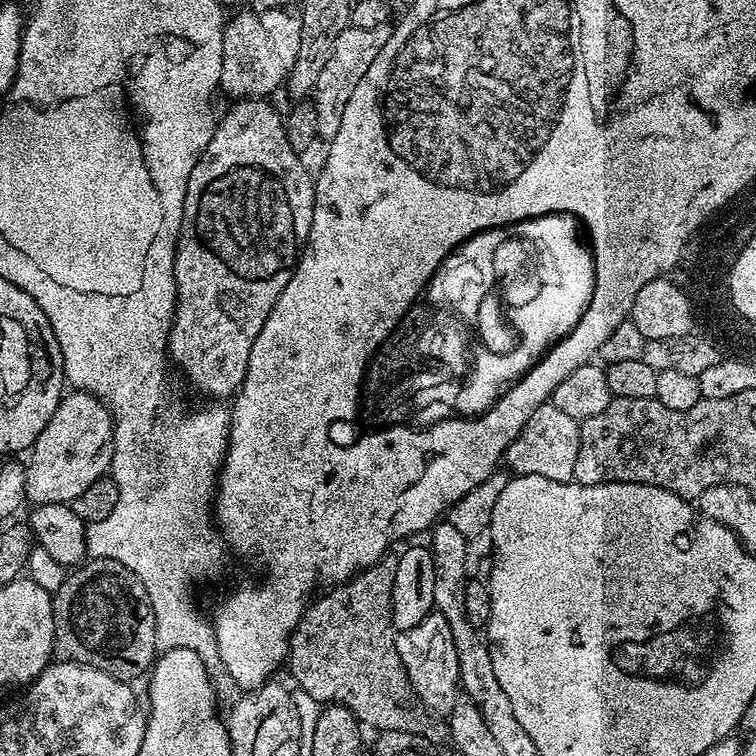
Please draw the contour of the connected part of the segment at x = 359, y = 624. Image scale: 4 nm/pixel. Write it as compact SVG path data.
M385 555L378 563L357 572L351 580L329 587L325 596L317 595L292 631L286 668L292 671L306 695L324 700L320 702L342 703L357 720L369 720L380 732L405 728L436 738L440 726L442 730L441 721L439 724L431 720L436 718L418 706L408 671L396 649L392 591L399 561L399 555Z

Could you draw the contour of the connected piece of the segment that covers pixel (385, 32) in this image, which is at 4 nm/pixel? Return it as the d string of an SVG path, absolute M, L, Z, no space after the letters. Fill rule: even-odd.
M349 26L338 34L334 42L334 50L330 54L330 62L326 62L326 70L318 74L316 87L312 89L310 96L318 110L318 130L325 141L332 140L334 134L338 134L338 126L342 126L342 110L347 100L354 94L358 82L362 82L362 74L370 70L374 58L386 46L386 42L392 36L392 28L388 26L374 29L360 29Z

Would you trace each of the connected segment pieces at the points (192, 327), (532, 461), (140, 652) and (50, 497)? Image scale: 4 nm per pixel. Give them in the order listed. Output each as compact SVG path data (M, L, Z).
M240 98L225 116L221 115L216 122L216 129L206 146L206 150L198 158L194 170L186 186L184 199L184 217L180 227L180 237L176 239L176 257L174 258L174 278L176 279L176 313L172 319L172 329L168 335L168 355L171 363L176 364L184 371L184 376L200 392L212 396L208 398L224 398L220 396L235 397L240 390L240 383L246 378L246 366L250 362L250 350L254 346L254 338L258 338L258 330L266 322L278 294L290 282L310 234L312 215L316 205L316 186L313 173L308 173L308 168L303 164L301 153L290 146L288 135L284 129L284 120L268 105L264 98Z
M551 402L538 406L534 414L522 426L522 430L510 442L506 453L506 464L517 476L538 474L551 480L571 481L574 477L574 462L578 462L578 446L580 445L580 426L578 421L570 418L563 410L558 410Z
M99 558L81 563L73 572L60 589L55 589L52 598L59 639L80 643L93 656L89 657L96 667L105 668L121 680L132 682L135 676L143 677L158 655L158 645L154 610L142 578L122 562Z
M79 390L69 391L61 395L58 410L50 414L50 422L38 434L35 444L30 449L32 465L27 465L27 495L31 495L36 502L49 502L59 504L61 502L71 502L76 499L90 482L94 482L98 477L105 475L112 467L112 409L99 396L91 392Z

